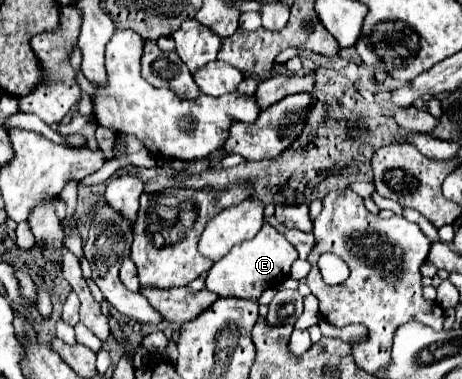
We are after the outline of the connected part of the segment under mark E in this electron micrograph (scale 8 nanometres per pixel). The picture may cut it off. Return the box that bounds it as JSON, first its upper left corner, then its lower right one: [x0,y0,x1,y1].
[206,224,298,298]

